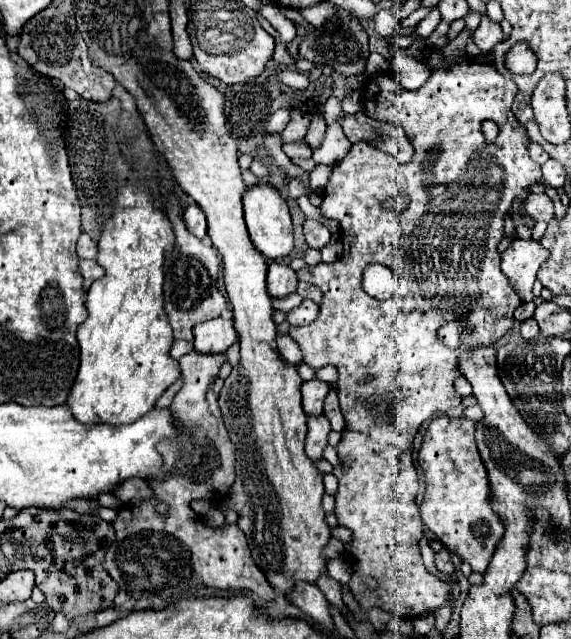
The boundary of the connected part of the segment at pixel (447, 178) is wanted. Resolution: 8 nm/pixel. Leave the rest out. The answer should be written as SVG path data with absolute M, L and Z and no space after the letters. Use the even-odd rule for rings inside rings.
M460 55L452 65L446 65L446 57L426 59L424 63L432 69L432 75L416 91L404 89L392 75L380 75L366 83L364 113L390 123L400 121L414 145L414 155L410 163L404 165L404 171L400 171L400 163L392 155L373 145L356 143L346 159L332 167L320 209L326 217L340 221L344 255L334 263L307 265L296 273L300 281L316 285L324 293L324 301L316 321L304 327L290 327L290 337L304 353L304 363L310 367L336 365L340 373L338 393L346 429L342 431L342 441L336 445L342 459L342 467L334 469L340 483L336 493L336 519L342 527L354 531L352 543L346 547L346 553L358 565L358 573L352 575L350 581L350 591L364 609L380 607L410 619L444 607L452 593L452 583L442 581L422 563L418 547L422 539L422 521L416 505L418 471L412 459L412 443L418 427L426 419L460 405L460 395L454 391L454 379L460 377L456 363L458 351L442 345L436 339L436 329L446 315L458 317L458 313L466 313L472 329L464 333L464 347L472 349L496 343L514 327L512 313L522 301L518 291L514 291L514 283L502 275L496 245L504 237L504 217L510 213L514 201L520 201L520 205L526 203L530 187L542 181L542 167L528 155L530 137L510 109L516 85L500 75L494 65L478 63L468 55ZM484 119L492 119L500 129L494 143L484 141L480 131ZM400 193L410 197L410 205L404 213L388 217L388 211L378 211L378 205L386 197ZM370 263L386 265L396 273L396 295L386 301L364 295L362 273ZM390 391L402 395L402 401L396 403L396 407L384 405L384 401L390 399ZM362 575L378 577L376 593L356 593L356 579Z

